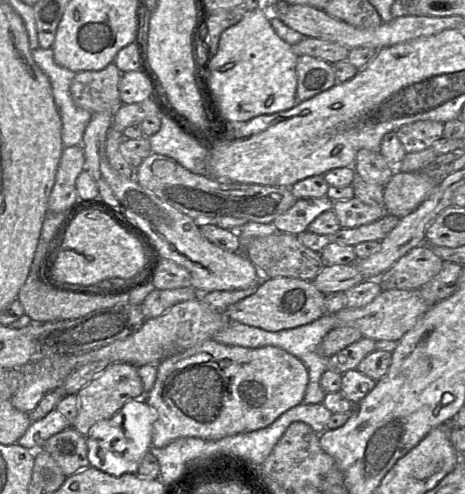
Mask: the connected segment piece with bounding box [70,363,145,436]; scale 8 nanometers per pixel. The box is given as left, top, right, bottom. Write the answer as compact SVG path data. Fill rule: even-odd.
M113 363L93 378L76 395L78 397L78 413L70 427L83 436L87 436L94 424L113 416L126 402L141 399L144 397L145 391L137 367L128 363Z

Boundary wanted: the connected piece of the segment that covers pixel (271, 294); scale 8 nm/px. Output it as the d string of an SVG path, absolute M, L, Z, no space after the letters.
M290 277L264 278L252 295L230 305L225 314L230 321L278 332L309 324L322 317L326 313L324 297L325 294L316 288L313 281Z

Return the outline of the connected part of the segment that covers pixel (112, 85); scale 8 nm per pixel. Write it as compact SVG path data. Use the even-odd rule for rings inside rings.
M114 63L99 71L76 73L70 85L73 102L92 114L114 114L123 105L118 89L121 75Z

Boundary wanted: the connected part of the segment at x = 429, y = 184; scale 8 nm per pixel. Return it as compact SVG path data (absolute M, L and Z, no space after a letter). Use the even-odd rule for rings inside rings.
M395 169L383 190L387 213L399 219L407 216L429 196L437 183L425 172L402 172Z

